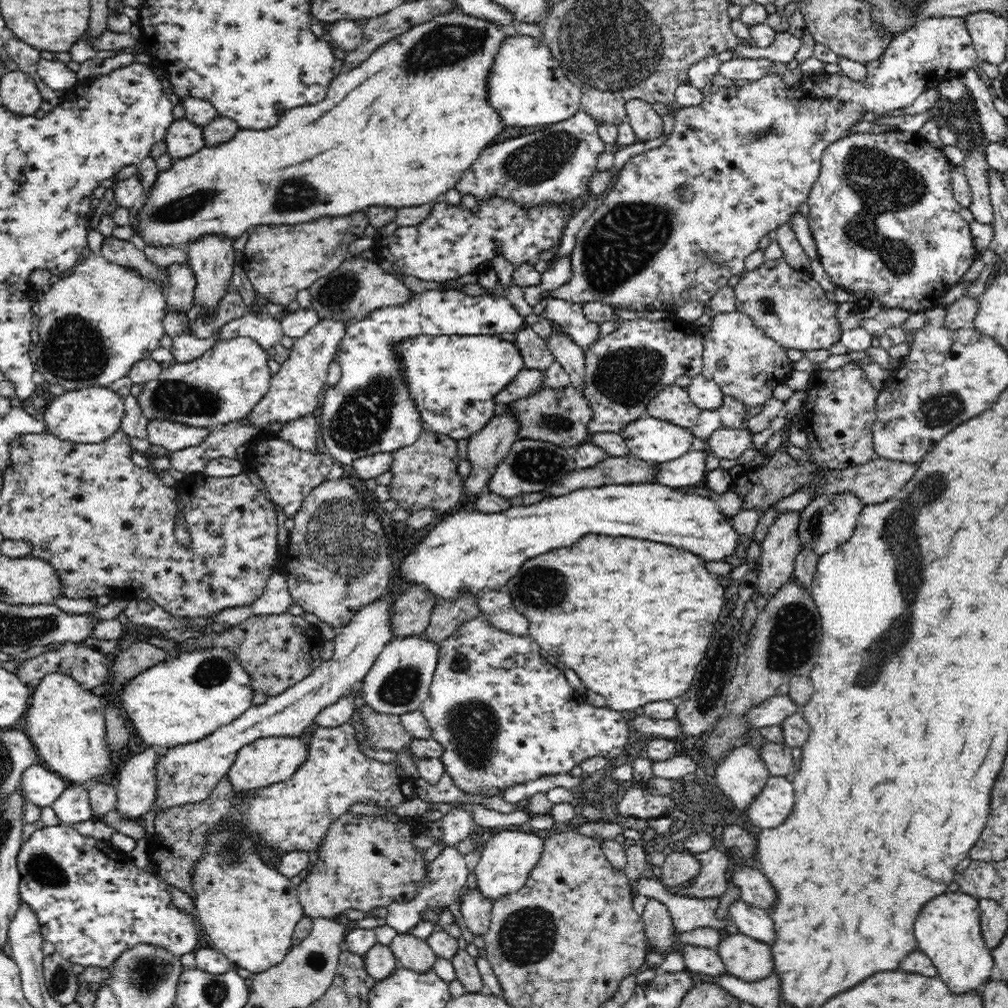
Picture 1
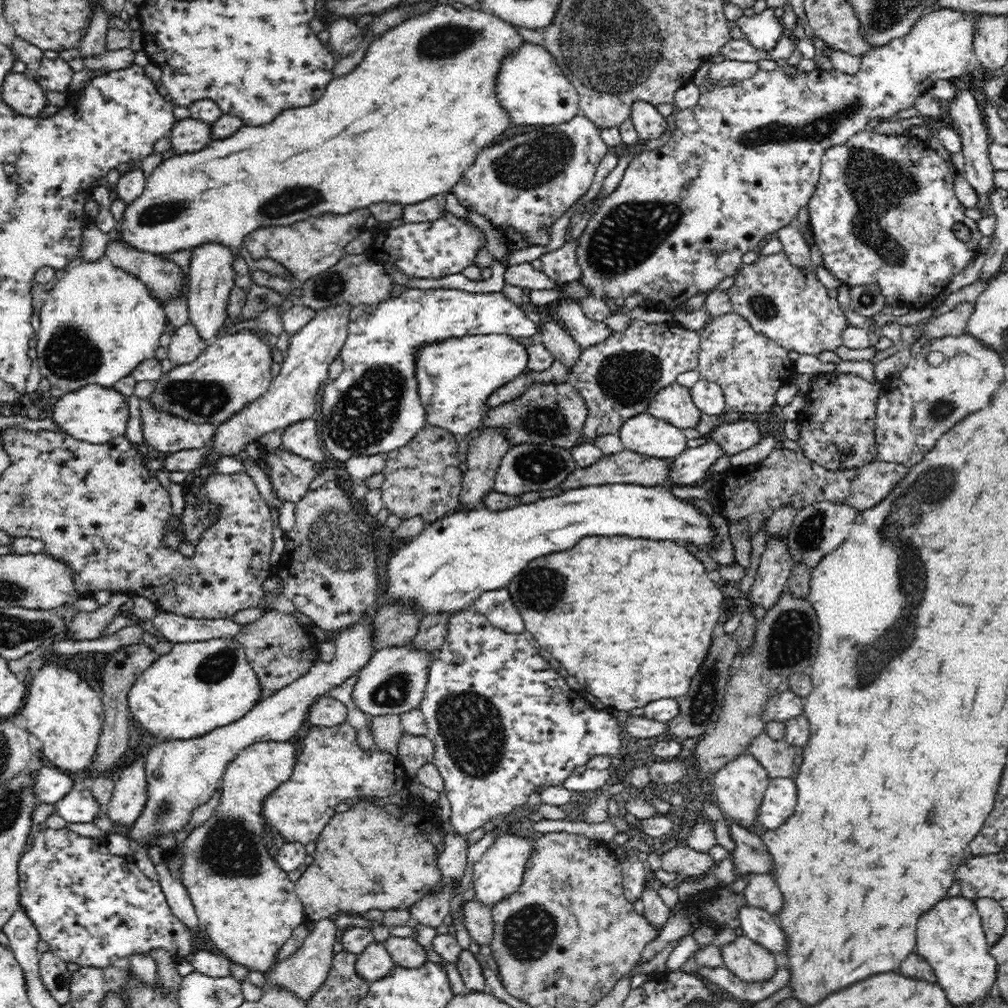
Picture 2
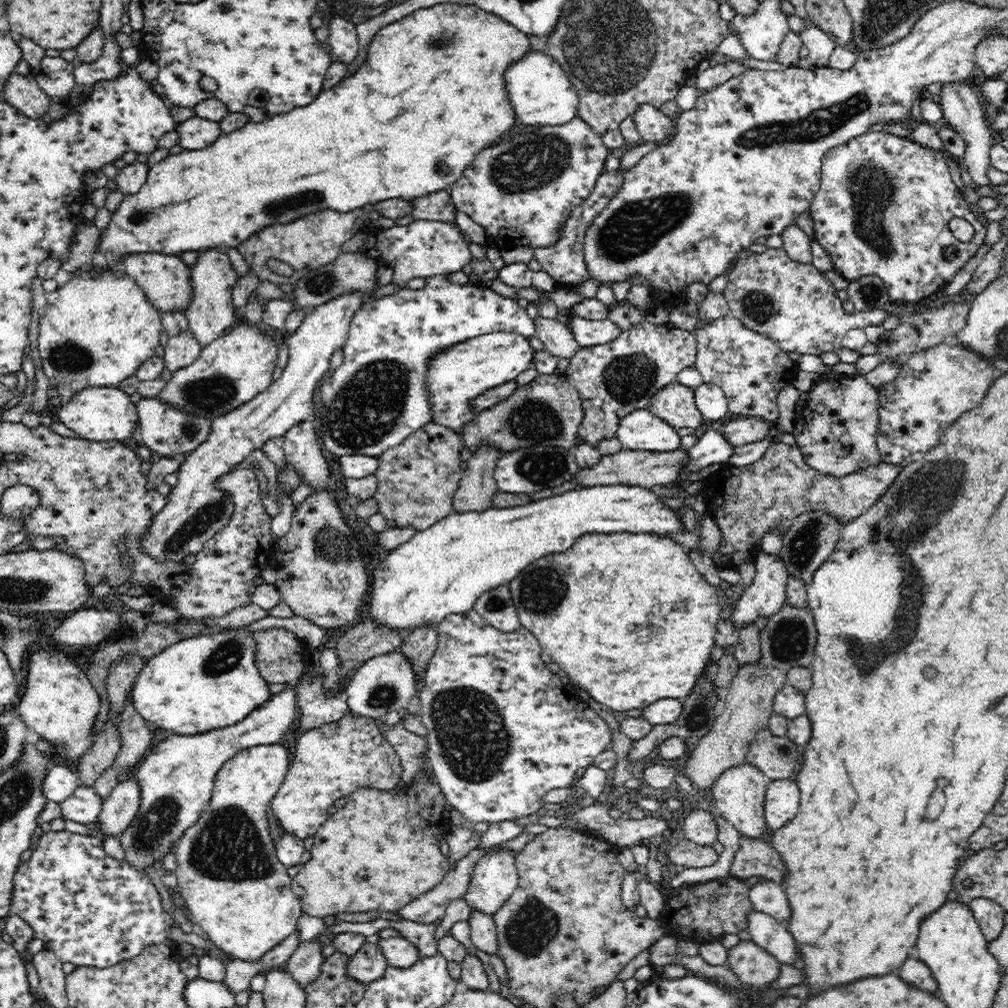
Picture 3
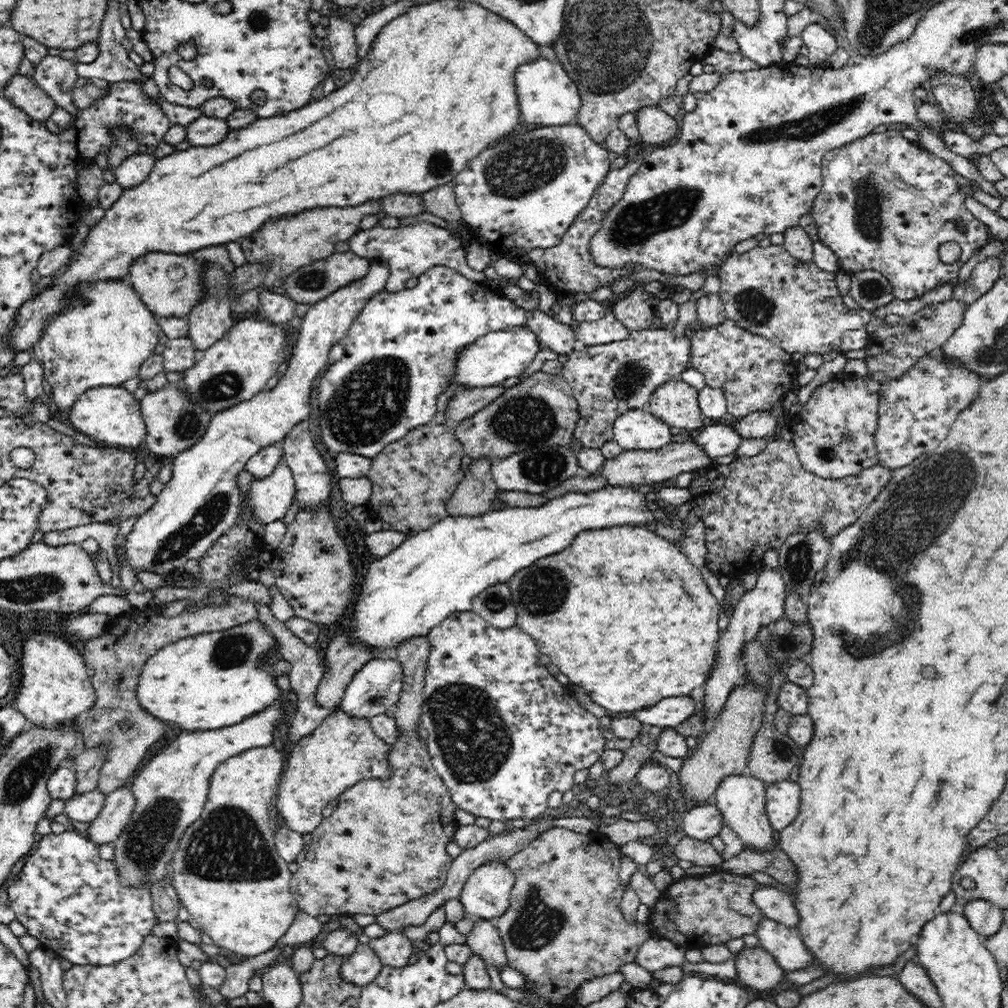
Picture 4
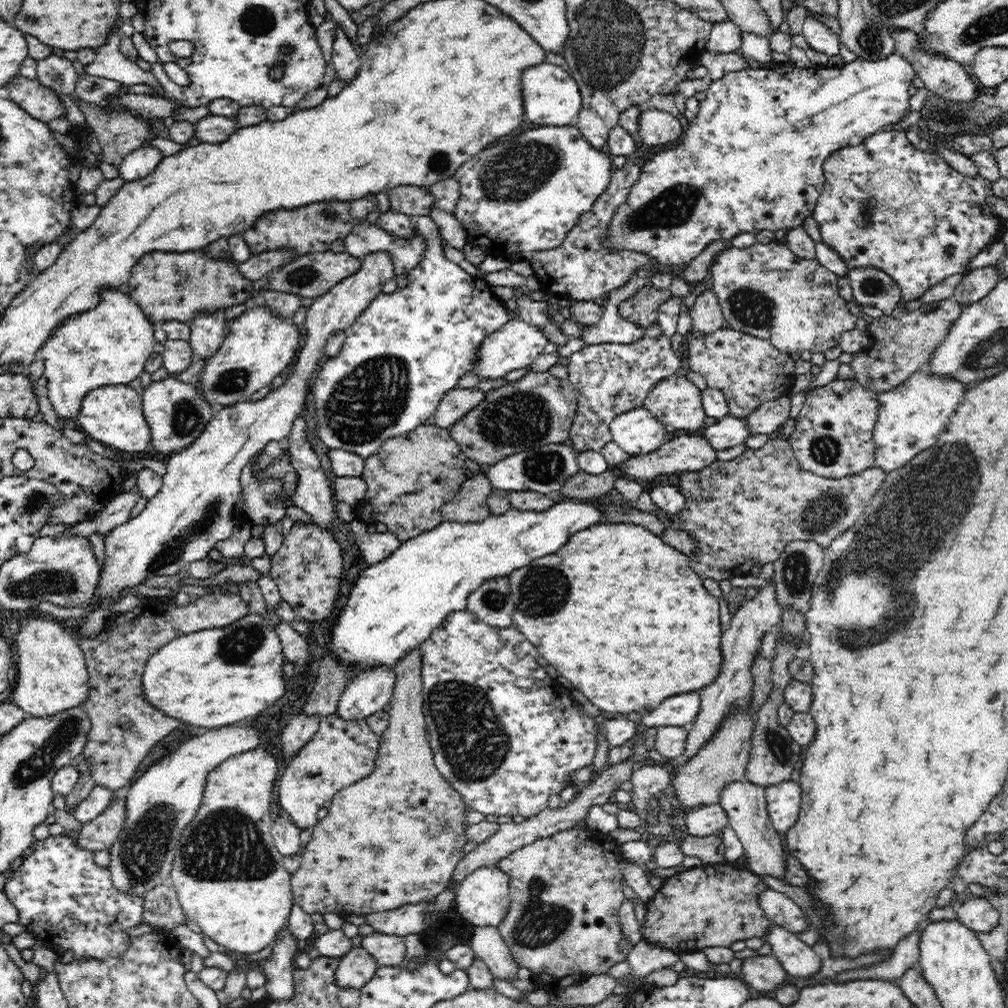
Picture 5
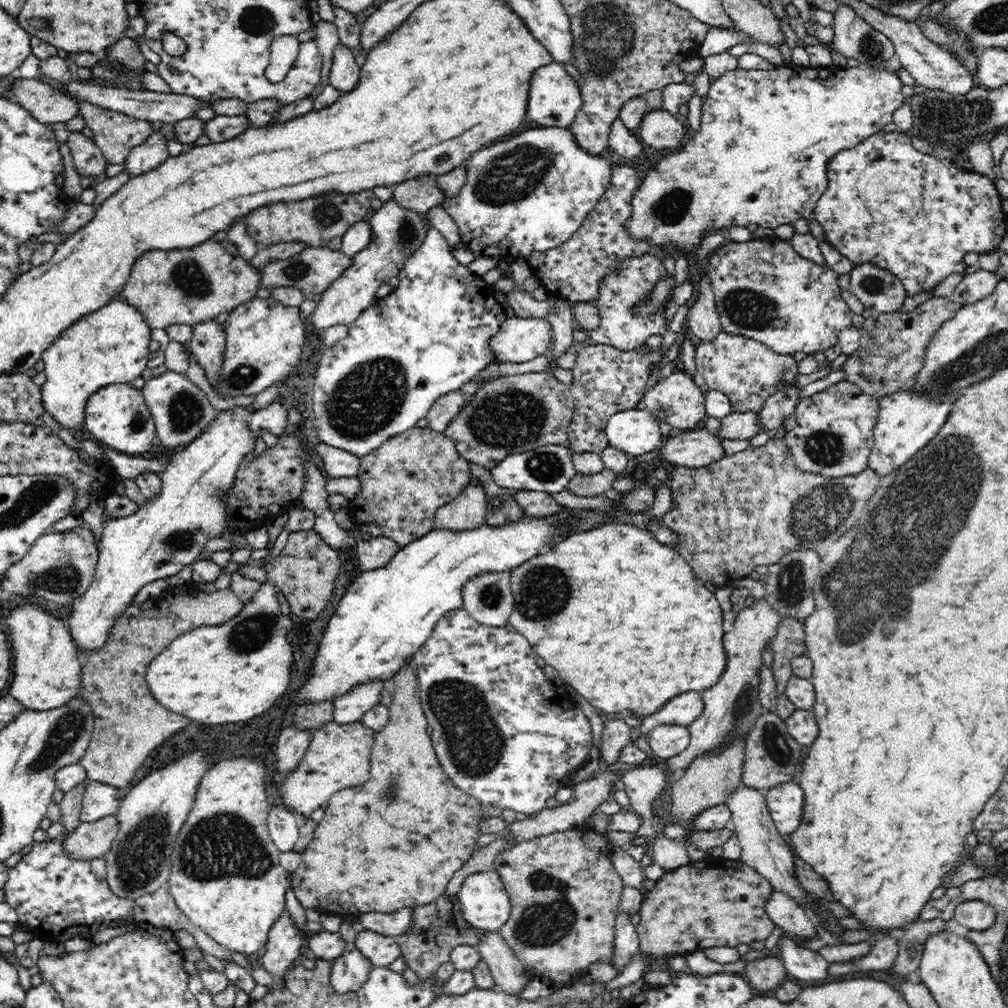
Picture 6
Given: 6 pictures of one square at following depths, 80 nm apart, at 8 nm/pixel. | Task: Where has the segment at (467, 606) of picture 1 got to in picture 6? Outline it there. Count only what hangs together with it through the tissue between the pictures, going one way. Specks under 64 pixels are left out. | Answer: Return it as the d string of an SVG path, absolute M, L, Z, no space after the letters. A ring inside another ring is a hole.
M412 660L408 661L404 668L400 669L394 677L390 679L390 686L393 691L391 705L389 706L389 719L380 732L376 733L370 754L371 775L363 784L350 789L342 789L335 792L328 799L328 806L324 810L324 818L318 823L314 830L314 838L308 844L306 850L301 853L300 866L291 873L291 888L294 890L296 899L301 903L305 910L316 910L319 913L330 913L339 916L368 913L391 913L403 908L427 905L435 902L444 896L448 883L454 873L460 869L471 858L475 852L475 842L483 832L483 810L482 802L467 791L460 790L458 786L448 778L446 771L440 766L439 759L435 753L429 730L426 730L425 712L421 707L420 697L418 697L417 676L413 672Z

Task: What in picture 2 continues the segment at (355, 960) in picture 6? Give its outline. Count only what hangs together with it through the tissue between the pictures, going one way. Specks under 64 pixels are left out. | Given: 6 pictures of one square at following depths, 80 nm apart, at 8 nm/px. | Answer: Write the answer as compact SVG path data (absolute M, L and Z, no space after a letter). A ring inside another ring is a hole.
M378 941L368 944L358 955L356 969L360 977L364 977L368 982L374 982L376 979L382 979L392 968L396 966L388 949Z

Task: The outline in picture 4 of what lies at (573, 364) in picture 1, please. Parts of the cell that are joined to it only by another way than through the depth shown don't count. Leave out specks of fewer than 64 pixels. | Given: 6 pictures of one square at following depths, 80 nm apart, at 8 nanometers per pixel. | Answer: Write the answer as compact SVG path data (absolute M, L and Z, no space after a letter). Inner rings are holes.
M538 306L533 311L526 312L525 324L539 336L540 343L558 354L568 356L579 346L574 327L554 320L550 315L542 313Z

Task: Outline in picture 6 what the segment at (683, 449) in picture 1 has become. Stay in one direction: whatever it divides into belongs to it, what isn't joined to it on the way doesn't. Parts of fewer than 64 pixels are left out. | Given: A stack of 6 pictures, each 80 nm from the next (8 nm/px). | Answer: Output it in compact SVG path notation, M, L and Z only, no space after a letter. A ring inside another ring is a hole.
M631 409L614 414L605 428L608 442L633 459L662 446L660 422L647 410Z

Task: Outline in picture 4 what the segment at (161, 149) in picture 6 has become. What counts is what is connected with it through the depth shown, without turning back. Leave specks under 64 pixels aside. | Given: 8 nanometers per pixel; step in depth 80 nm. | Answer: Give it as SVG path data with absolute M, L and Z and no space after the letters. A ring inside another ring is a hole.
M135 153L114 168L116 181L123 189L144 182L153 169L155 154Z

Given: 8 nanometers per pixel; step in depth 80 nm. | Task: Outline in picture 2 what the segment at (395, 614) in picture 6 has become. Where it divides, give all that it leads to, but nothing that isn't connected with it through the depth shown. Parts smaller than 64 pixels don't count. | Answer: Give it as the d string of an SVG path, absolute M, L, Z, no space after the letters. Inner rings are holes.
M613 483L564 491L562 494L504 510L456 510L426 525L410 544L399 548L386 564L386 594L390 602L414 600L424 612L452 613L472 608L473 602L488 591L508 586L509 582L535 558L568 550L585 536L628 535L630 538L666 539L678 544L694 544L706 552L718 548L716 532L706 514L686 499L676 497L669 486L641 486Z

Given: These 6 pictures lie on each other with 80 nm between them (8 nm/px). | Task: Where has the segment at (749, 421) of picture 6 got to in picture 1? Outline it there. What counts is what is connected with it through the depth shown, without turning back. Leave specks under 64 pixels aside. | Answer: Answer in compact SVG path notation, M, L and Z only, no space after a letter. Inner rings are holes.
M688 450L680 458L659 463L660 476L657 484L674 489L685 490L693 488L698 482L704 480L706 470L706 453Z

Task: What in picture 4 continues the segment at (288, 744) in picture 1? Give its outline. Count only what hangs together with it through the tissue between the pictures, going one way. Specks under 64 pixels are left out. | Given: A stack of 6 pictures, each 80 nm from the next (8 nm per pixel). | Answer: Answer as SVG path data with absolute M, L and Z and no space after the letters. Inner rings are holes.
M270 745L219 764L210 778L200 819L183 833L170 866L169 880L191 915L191 925L210 943L242 957L269 952L299 910L292 896L292 873L274 848L275 834L268 818L284 762L284 754Z

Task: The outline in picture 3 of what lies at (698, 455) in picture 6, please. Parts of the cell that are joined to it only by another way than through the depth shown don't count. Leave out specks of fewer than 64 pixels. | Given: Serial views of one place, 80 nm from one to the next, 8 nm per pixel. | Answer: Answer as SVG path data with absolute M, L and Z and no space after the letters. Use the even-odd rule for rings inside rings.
M682 447L664 452L622 448L620 452L600 457L600 460L590 468L580 468L571 482L584 487L624 485L651 489L653 486L662 487L676 481L682 469L687 468L688 464L690 464L690 454Z

